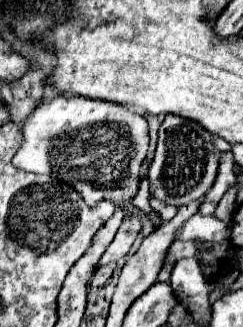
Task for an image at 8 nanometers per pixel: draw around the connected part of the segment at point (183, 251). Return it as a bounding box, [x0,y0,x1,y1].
[158,240,198,282]

